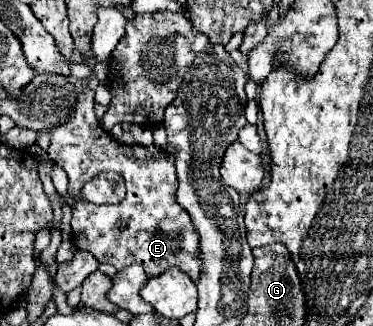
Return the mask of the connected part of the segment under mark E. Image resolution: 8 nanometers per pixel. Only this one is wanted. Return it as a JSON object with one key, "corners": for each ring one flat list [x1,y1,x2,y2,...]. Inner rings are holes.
{"corners":[[86,87,76,99,74,115,66,123,52,127,48,155,56,165,60,165,68,173,68,196,75,201,72,207,72,235,74,235,72,241,76,249,90,251,100,263,110,263,116,269,124,269,132,263,138,263,144,267,148,277,158,277,166,269,178,267,180,271,190,275,192,281,198,281,202,273,202,261,198,257,198,233,194,233,194,223,190,221,190,215,176,203,178,179,174,169,174,157,170,153,158,149,156,145,144,147,144,145,124,145,116,141,108,131,102,129,100,121,96,119,94,91],[102,171,116,171,124,175,128,193,122,203,96,205,78,197,78,189,82,189,86,181,90,181]]}

